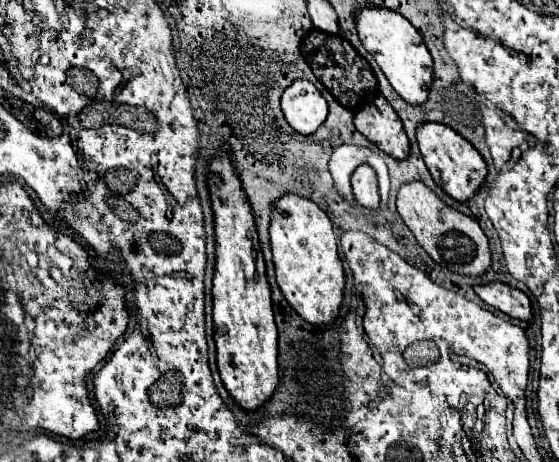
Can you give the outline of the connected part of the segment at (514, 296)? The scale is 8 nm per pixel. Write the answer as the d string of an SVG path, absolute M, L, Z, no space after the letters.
M490 282L490 284L478 284L474 286L474 292L490 306L498 308L500 312L518 318L522 322L530 322L532 320L532 308L530 308L530 300L524 292L502 284L502 282Z

